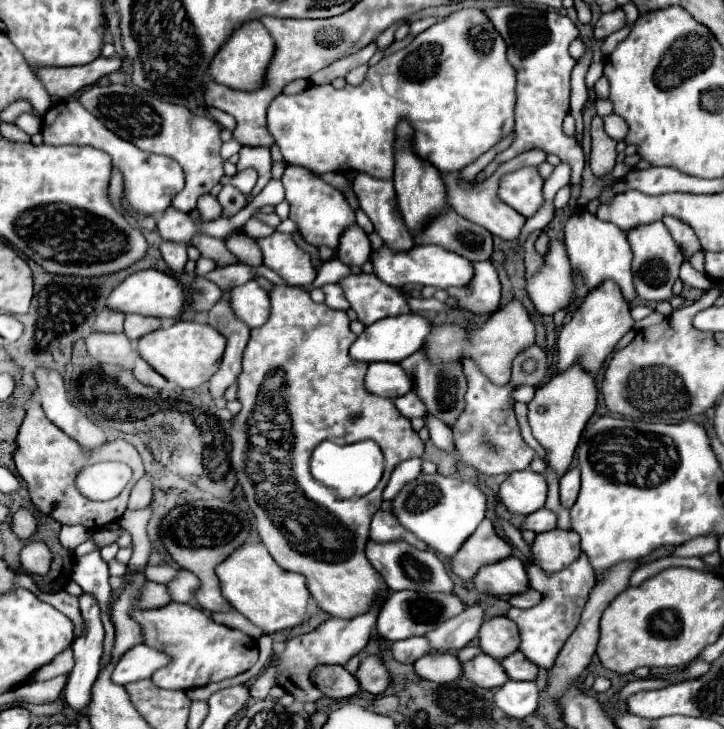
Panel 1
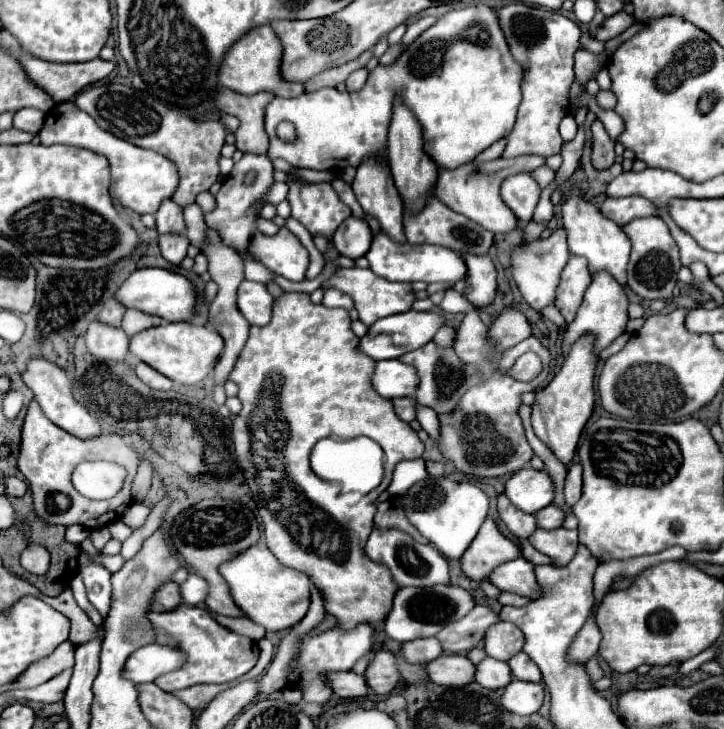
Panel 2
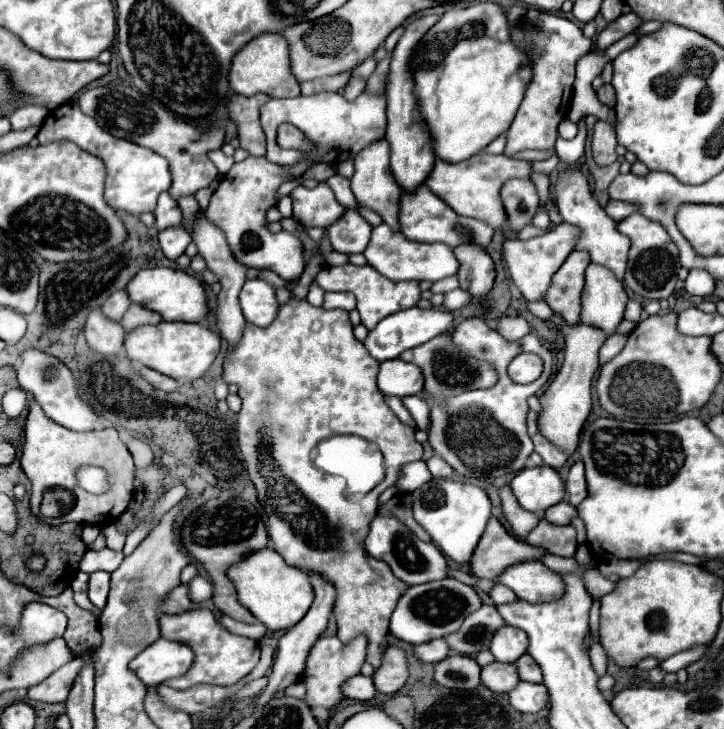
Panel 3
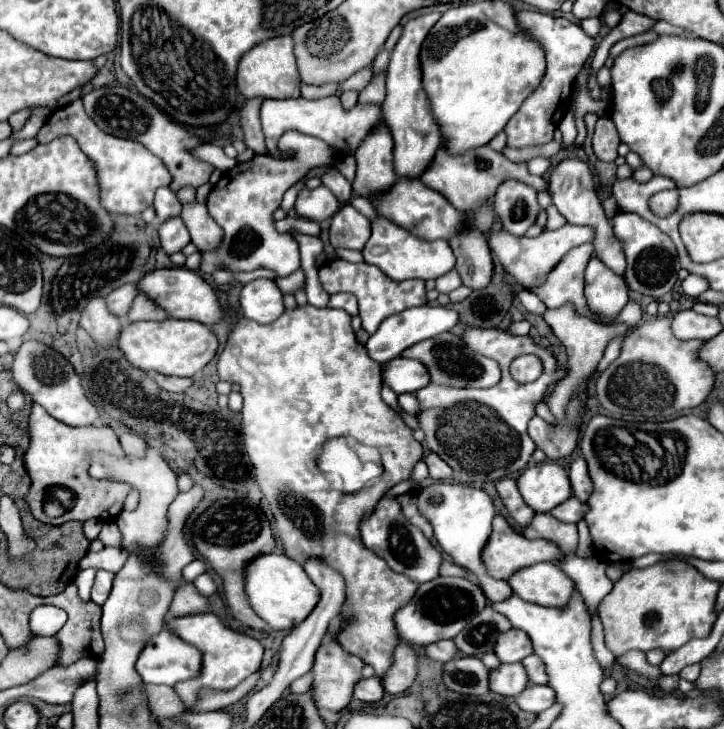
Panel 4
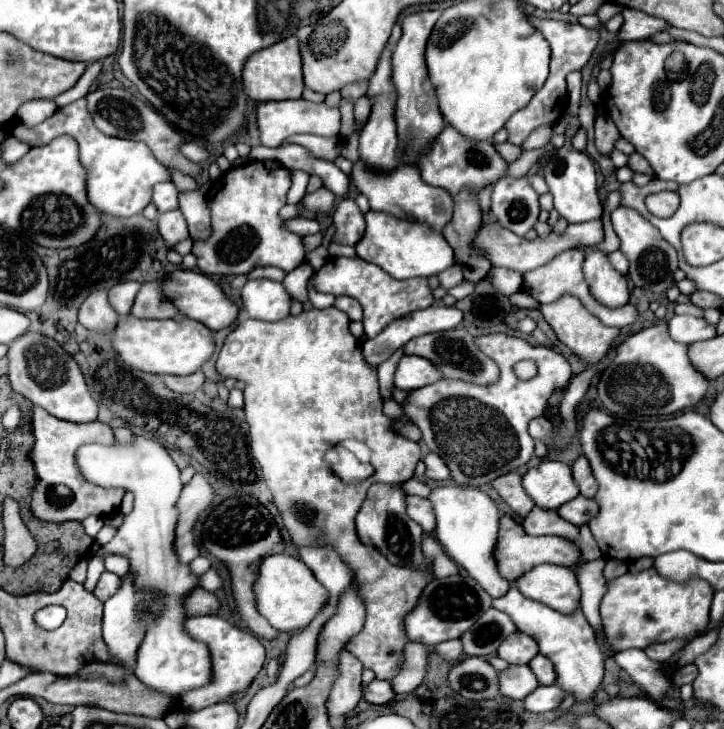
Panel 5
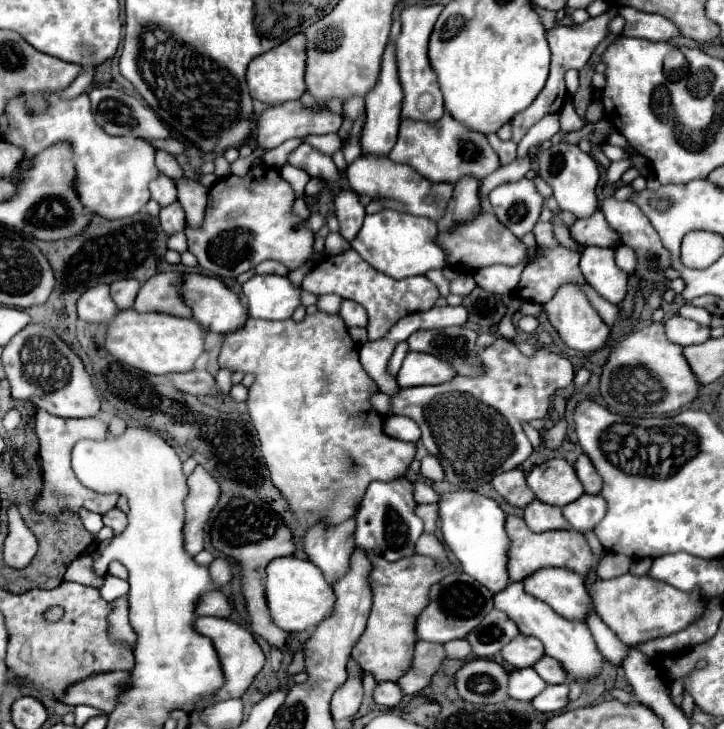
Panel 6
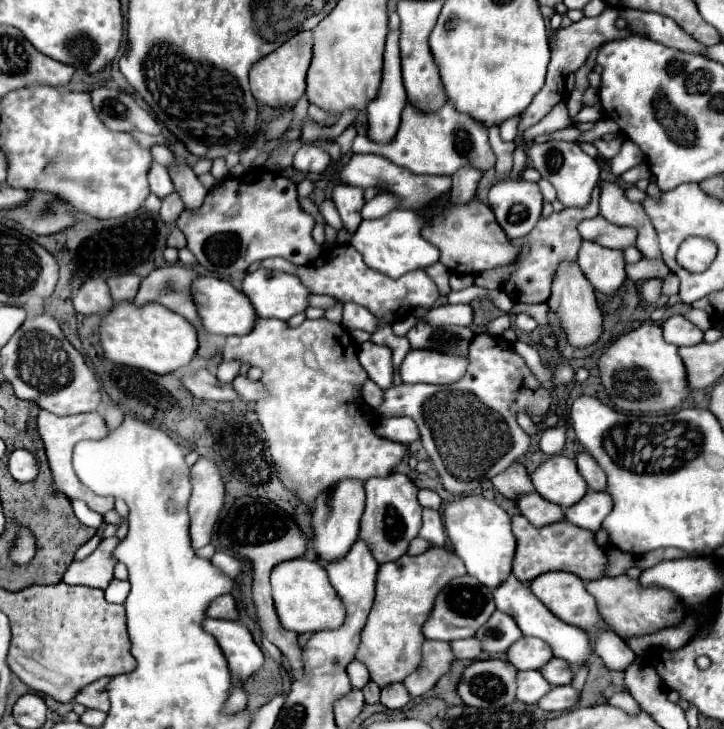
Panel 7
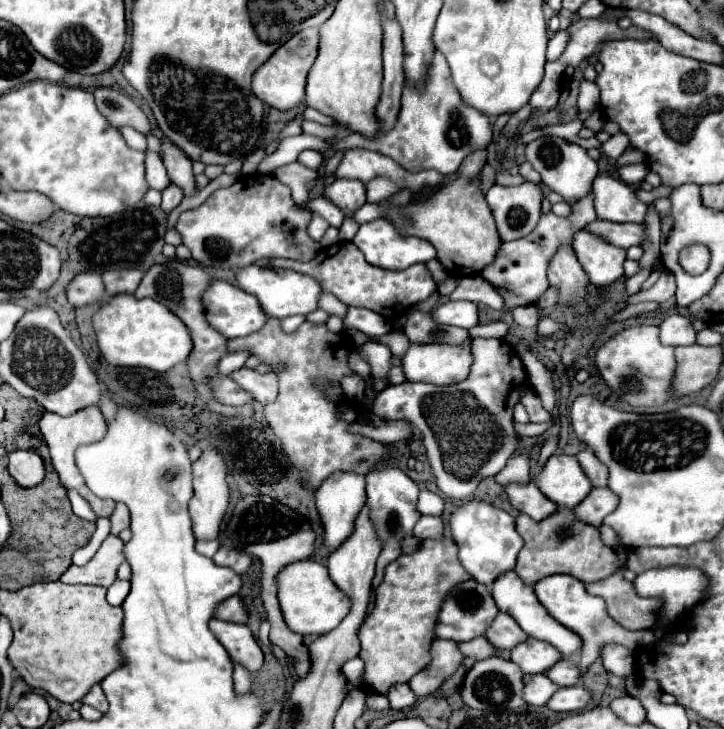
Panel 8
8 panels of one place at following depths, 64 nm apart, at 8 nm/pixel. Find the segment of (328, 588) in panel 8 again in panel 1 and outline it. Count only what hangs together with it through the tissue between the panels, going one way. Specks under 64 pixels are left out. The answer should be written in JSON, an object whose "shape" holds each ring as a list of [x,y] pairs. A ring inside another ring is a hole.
{"shape":[[[262,542],[242,544],[222,564],[216,566],[216,576],[220,580],[222,596],[252,624],[262,628],[264,634],[294,628],[304,622],[310,600],[304,578],[300,574],[282,570]]]}

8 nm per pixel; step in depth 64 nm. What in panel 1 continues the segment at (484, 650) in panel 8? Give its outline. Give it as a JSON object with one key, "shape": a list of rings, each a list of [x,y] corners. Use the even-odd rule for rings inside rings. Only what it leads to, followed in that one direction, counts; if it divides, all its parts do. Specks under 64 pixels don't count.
{"shape":[[[418,636],[392,642],[390,650],[392,650],[394,660],[398,660],[398,662],[402,662],[402,664],[412,664],[412,662],[416,662],[416,658],[420,658],[420,656],[432,652],[430,646],[428,646],[428,640],[418,638]]]}

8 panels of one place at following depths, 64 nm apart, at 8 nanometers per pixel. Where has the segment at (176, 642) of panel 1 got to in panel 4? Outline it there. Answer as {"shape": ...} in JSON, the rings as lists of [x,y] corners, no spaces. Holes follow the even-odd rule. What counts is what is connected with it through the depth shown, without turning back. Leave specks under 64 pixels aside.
{"shape":[[[212,612],[192,614],[192,616],[184,616],[184,618],[170,618],[166,622],[166,626],[172,628],[178,638],[182,638],[184,642],[190,642],[192,646],[196,646],[202,652],[202,670],[200,670],[200,674],[196,678],[188,680],[188,682],[178,682],[174,686],[174,690],[186,702],[186,706],[194,704],[196,692],[200,688],[230,690],[230,688],[238,686],[244,678],[248,678],[252,672],[256,672],[262,664],[262,654],[264,654],[262,644],[254,636],[230,630],[226,626],[226,622],[220,620]]]}

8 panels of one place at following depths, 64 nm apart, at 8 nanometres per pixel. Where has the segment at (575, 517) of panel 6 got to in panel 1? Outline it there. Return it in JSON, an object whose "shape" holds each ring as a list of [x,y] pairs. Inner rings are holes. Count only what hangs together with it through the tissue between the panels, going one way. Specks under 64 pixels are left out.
{"shape":[[[540,508],[540,510],[532,512],[530,516],[526,516],[520,526],[520,530],[532,530],[534,534],[540,534],[540,532],[546,532],[552,528],[556,528],[556,516],[546,508]]]}

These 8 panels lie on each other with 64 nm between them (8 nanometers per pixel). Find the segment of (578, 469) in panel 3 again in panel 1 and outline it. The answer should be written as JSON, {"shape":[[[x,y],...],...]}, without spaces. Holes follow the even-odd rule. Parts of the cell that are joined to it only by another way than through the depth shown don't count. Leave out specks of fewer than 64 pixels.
{"shape":[[[572,468],[560,480],[560,504],[564,508],[572,508],[572,504],[576,502],[578,490],[580,490],[580,470]]]}

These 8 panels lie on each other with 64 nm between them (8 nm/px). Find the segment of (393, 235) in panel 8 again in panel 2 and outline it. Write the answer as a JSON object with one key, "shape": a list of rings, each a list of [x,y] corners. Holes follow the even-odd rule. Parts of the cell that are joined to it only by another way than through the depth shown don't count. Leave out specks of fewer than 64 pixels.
{"shape":[[[378,234],[372,240],[372,246],[366,254],[368,262],[370,262],[370,270],[380,276],[386,278],[390,282],[442,282],[442,284],[454,284],[458,280],[462,280],[468,272],[464,258],[458,252],[452,252],[444,246],[434,246],[434,244],[394,244],[386,234]]]}

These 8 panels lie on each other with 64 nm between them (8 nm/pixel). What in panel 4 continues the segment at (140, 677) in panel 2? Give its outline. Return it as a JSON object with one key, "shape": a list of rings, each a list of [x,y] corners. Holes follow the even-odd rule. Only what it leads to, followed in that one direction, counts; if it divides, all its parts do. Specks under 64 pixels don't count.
{"shape":[[[162,630],[140,652],[136,670],[146,684],[174,686],[180,680],[194,678],[200,672],[200,662],[202,654],[192,644],[184,644],[170,630]]]}

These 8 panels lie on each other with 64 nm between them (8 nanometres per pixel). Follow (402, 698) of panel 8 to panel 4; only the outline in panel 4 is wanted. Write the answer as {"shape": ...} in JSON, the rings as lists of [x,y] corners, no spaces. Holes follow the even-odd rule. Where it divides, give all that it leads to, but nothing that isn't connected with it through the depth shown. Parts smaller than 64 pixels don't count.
{"shape":[[[372,676],[372,678],[360,678],[354,686],[354,698],[362,700],[362,702],[378,702],[384,696],[384,688],[380,686],[380,678]]]}

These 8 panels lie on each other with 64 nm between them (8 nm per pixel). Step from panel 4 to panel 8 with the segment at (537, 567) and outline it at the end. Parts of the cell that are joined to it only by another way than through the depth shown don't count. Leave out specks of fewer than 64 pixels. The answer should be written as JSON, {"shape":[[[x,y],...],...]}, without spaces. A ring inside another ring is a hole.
{"shape":[[[552,574],[548,578],[542,578],[534,584],[534,592],[538,596],[538,600],[544,604],[544,608],[552,614],[552,618],[556,618],[560,624],[564,624],[566,628],[574,630],[576,634],[580,634],[584,646],[582,646],[582,656],[578,660],[578,666],[580,666],[580,672],[584,674],[588,670],[588,666],[600,656],[600,648],[604,644],[610,644],[610,642],[616,642],[616,644],[622,644],[630,650],[636,650],[640,646],[646,646],[646,644],[652,644],[664,636],[670,638],[670,642],[674,644],[684,644],[686,642],[686,630],[640,630],[640,632],[630,632],[630,630],[624,630],[622,626],[618,626],[616,622],[612,622],[612,618],[608,618],[606,610],[604,610],[604,600],[598,598],[598,596],[592,596],[586,592],[584,588],[584,582],[576,580],[574,576],[568,576],[568,574]]]}

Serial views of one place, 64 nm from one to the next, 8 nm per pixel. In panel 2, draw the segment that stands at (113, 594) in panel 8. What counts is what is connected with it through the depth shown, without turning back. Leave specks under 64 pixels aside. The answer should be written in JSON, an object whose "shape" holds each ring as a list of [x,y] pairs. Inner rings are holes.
{"shape":[[[96,562],[86,564],[84,568],[80,568],[80,578],[86,586],[88,592],[88,600],[94,604],[94,608],[102,614],[102,618],[106,618],[108,608],[110,608],[110,592],[112,592],[112,584],[110,584],[110,570],[102,568]]]}

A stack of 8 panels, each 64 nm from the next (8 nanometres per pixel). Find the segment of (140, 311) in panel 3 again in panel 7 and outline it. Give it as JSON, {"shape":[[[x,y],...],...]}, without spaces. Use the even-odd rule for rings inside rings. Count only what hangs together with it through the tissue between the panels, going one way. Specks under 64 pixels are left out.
{"shape":[[[178,264],[158,268],[148,278],[142,280],[142,286],[134,298],[134,304],[136,306],[144,306],[148,302],[162,304],[200,328],[200,318],[196,314],[196,308],[192,304],[192,294],[190,294],[190,284],[196,276],[198,272]]]}

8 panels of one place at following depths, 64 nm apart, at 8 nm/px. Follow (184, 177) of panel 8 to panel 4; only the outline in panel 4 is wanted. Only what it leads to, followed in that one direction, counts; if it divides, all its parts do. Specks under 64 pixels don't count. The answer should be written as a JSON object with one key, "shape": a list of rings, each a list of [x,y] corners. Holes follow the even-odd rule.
{"shape":[[[194,202],[182,206],[182,216],[180,216],[192,236],[192,242],[200,252],[210,252],[216,250],[216,246],[222,244],[224,230],[210,218],[208,210],[204,204]]]}

